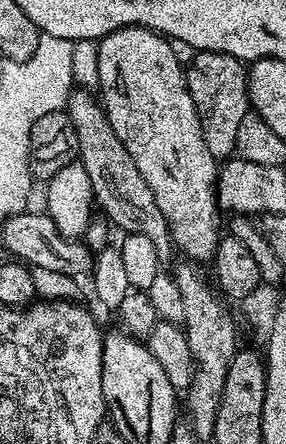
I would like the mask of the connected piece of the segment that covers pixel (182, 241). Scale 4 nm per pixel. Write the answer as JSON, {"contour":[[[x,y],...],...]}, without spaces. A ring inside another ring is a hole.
{"contour":[[[123,26],[120,30],[110,32],[98,42],[98,90],[110,124],[114,132],[118,132],[118,140],[122,140],[122,144],[126,144],[126,152],[134,156],[134,164],[138,164],[142,180],[150,184],[154,200],[158,200],[158,208],[162,208],[162,216],[166,216],[173,243],[179,249],[181,246],[189,259],[204,264],[211,259],[222,237],[222,211],[216,202],[218,159],[210,152],[210,148],[206,148],[202,124],[188,91],[186,70],[182,62],[180,66],[175,49],[177,47],[164,35],[147,30],[145,26]]]}

